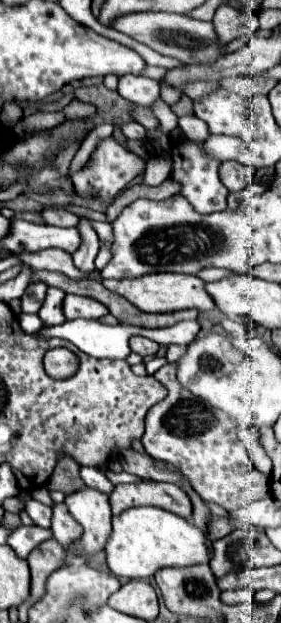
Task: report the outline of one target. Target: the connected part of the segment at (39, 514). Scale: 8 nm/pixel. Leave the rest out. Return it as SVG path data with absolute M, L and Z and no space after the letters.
M19 491L19 495L25 501L25 511L33 519L33 523L37 523L39 527L49 527L51 525L51 507L33 499L31 493L27 493L27 491Z

